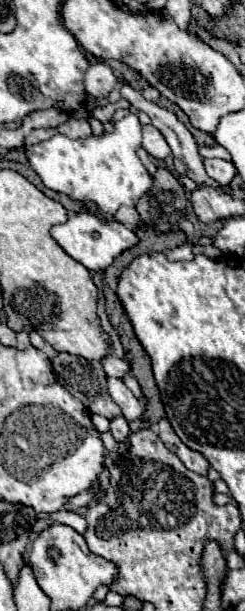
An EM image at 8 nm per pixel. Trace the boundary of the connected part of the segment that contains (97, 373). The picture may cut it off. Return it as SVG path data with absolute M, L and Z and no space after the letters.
M51 351L49 355L51 369L59 381L75 399L79 399L91 413L103 417L119 417L121 409L113 403L107 393L105 371L99 361L87 361L71 353Z

